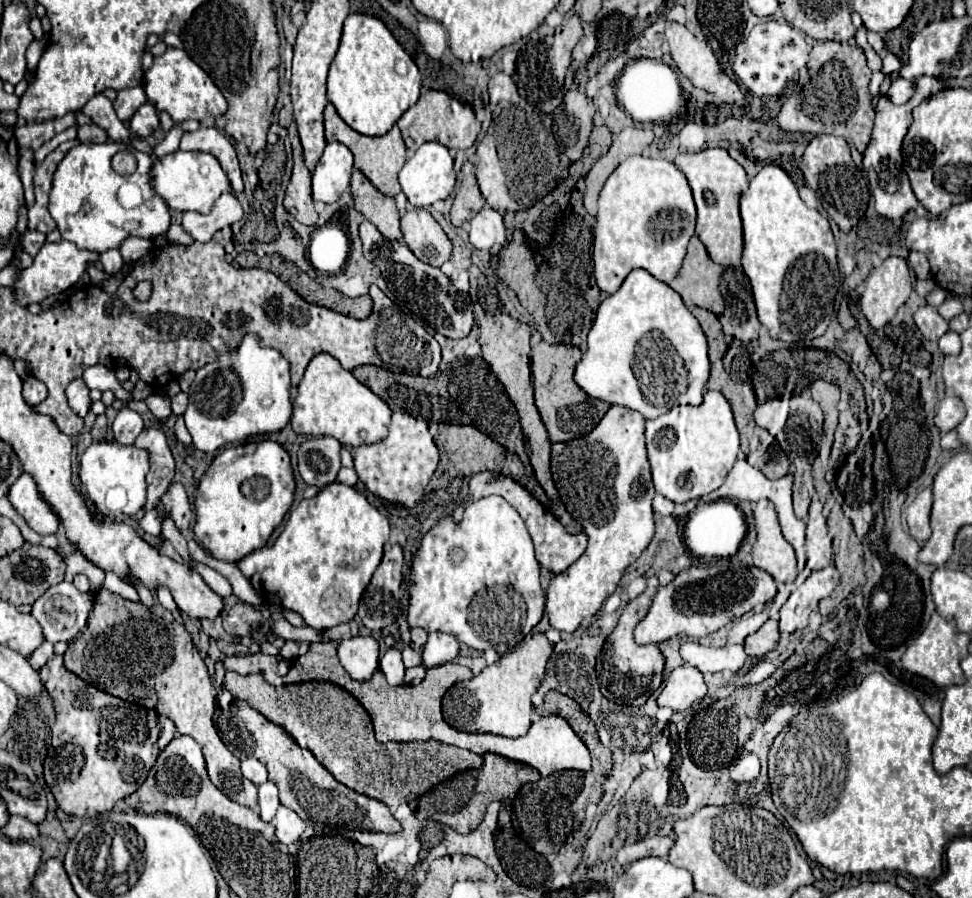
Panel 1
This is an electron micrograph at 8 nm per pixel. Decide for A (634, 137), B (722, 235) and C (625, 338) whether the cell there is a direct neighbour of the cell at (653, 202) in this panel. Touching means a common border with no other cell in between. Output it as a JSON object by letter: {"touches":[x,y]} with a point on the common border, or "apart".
{"A":{"touches":[606,181]},"B":{"touches":[688,183]},"C":{"touches":[630,272]}}

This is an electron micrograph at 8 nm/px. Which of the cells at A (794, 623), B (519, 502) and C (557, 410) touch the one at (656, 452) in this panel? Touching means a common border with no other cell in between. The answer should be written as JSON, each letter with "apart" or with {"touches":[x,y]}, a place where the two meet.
{"A":"apart","B":"apart","C":"apart"}

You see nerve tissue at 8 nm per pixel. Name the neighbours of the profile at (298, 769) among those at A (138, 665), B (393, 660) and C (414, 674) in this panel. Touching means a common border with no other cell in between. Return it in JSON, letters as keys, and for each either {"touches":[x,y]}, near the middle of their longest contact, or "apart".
{"A":{"touches":[221,738]},"B":"apart","C":"apart"}

